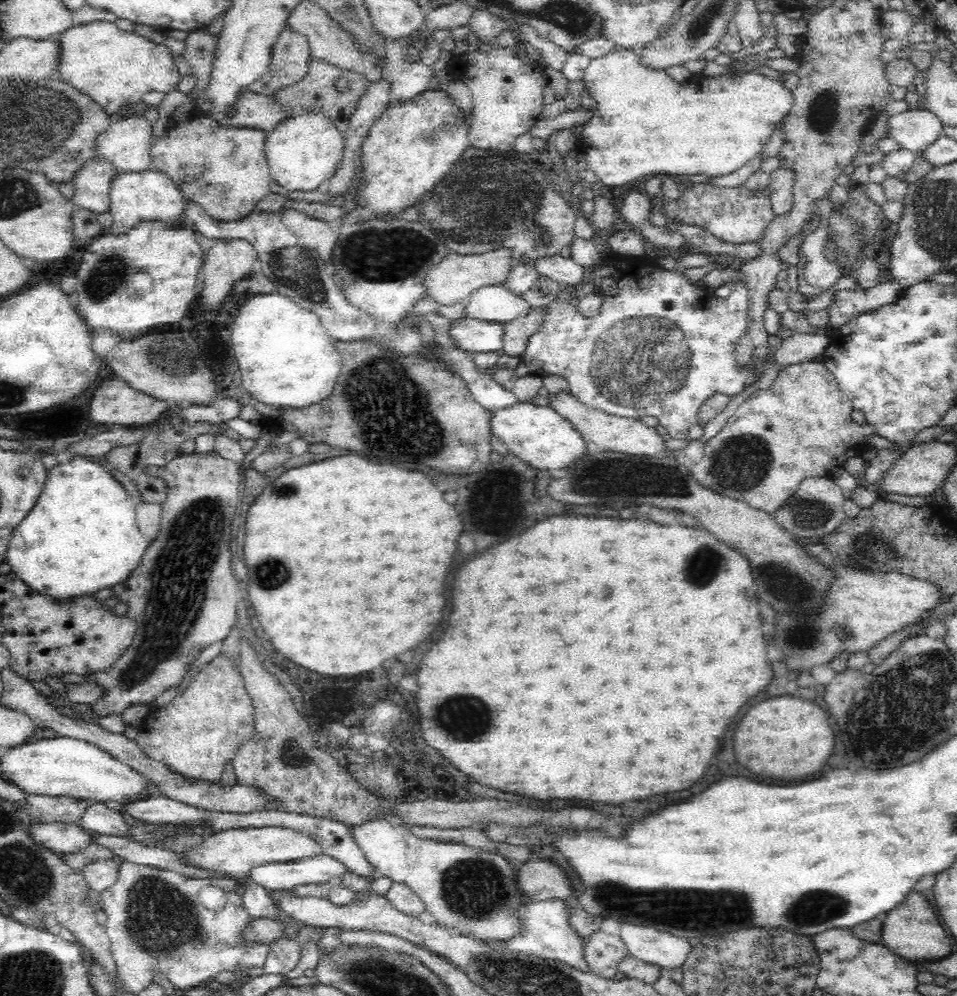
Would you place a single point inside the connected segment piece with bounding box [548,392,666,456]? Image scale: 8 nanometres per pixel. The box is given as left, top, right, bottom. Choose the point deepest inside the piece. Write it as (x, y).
(599, 430)

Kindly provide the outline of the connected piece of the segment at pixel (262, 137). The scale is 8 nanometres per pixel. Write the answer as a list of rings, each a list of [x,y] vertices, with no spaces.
[[[201,115],[193,118],[191,122],[186,122],[183,124],[178,124],[176,127],[170,127],[154,144],[151,148],[151,157],[152,157],[152,170],[158,171],[159,173],[164,173],[170,181],[174,182],[174,185],[180,189],[182,197],[186,203],[192,202],[196,203],[216,220],[221,221],[230,221],[243,219],[248,215],[248,212],[254,208],[254,204],[258,200],[262,200],[264,196],[270,193],[270,182],[272,182],[272,175],[267,165],[267,158],[265,155],[265,142],[266,142],[267,132],[265,130],[258,130],[250,127],[214,127],[210,129],[210,119],[202,117]]]

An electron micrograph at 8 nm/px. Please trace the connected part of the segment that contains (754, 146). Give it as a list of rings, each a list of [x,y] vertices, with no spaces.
[[[618,49],[606,56],[600,58],[593,58],[590,64],[586,67],[583,82],[585,87],[588,88],[590,96],[592,96],[592,102],[594,102],[594,108],[590,109],[590,118],[582,125],[582,132],[580,136],[577,136],[574,140],[573,149],[582,154],[582,164],[586,170],[592,170],[598,180],[609,186],[622,186],[622,184],[636,182],[642,182],[644,179],[650,176],[662,176],[669,174],[689,175],[689,174],[707,174],[713,176],[722,176],[722,174],[728,174],[728,172],[734,172],[738,170],[742,165],[746,164],[748,160],[756,157],[760,154],[762,146],[768,142],[768,138],[772,134],[772,126],[776,120],[784,118],[794,106],[794,95],[779,81],[774,78],[768,78],[767,76],[758,73],[756,70],[743,72],[730,76],[729,74],[714,77],[702,78],[699,86],[695,86],[694,83],[677,82],[672,79],[665,71],[666,68],[654,68],[643,61],[639,50]]]

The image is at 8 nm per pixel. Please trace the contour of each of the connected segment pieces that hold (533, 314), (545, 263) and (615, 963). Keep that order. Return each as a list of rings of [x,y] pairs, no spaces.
[[[531,311],[526,316],[516,317],[502,325],[502,352],[511,357],[520,357],[526,342],[542,323],[540,311]]]
[[[561,254],[550,256],[550,258],[540,258],[536,260],[536,269],[540,276],[546,276],[558,281],[566,288],[579,285],[586,270],[576,263],[571,257],[564,258]]]
[[[595,930],[585,948],[585,959],[594,975],[618,980],[619,962],[627,954],[627,948],[618,935]]]

